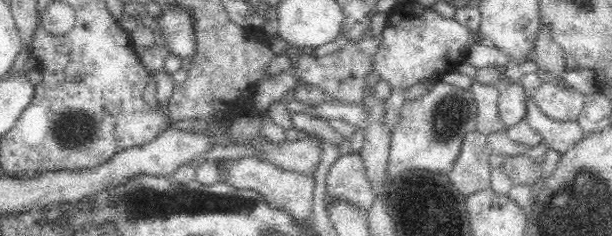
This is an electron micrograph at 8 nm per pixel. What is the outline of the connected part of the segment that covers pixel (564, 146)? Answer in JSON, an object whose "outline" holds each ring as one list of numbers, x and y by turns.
{"outline":[[528,98,527,117,533,127,541,134,541,138,547,142,547,148,564,154,585,136,580,123,560,122,549,119,534,105,534,101]]}

